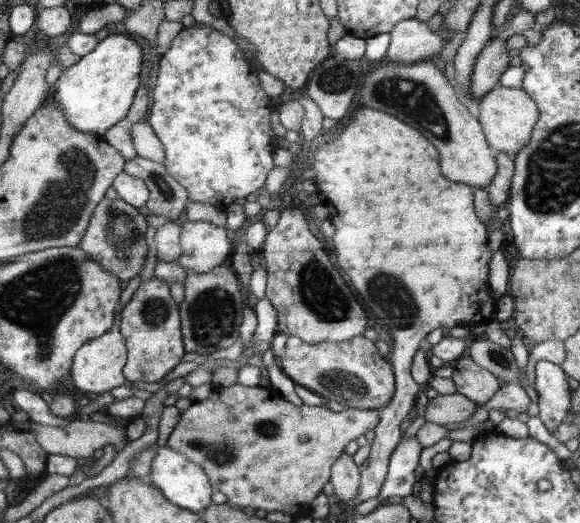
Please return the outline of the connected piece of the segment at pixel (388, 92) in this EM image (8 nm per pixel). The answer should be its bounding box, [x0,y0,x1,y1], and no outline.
[357,60,497,189]

